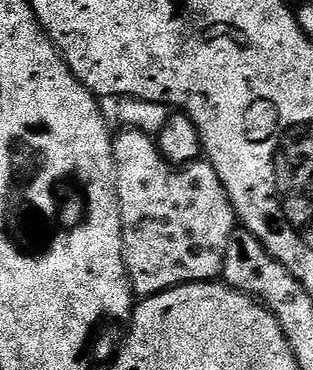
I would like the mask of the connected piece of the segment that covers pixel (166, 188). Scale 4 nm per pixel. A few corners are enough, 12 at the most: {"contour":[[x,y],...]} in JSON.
{"contour":[[112,141],[137,297],[224,271],[236,212],[207,162]]}

